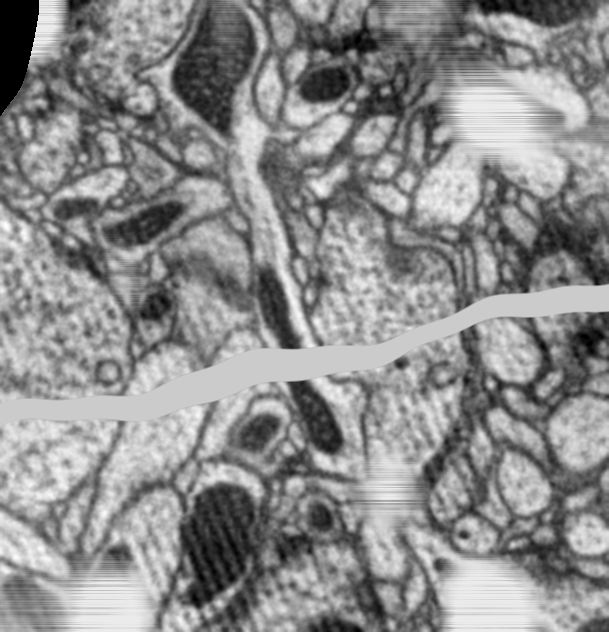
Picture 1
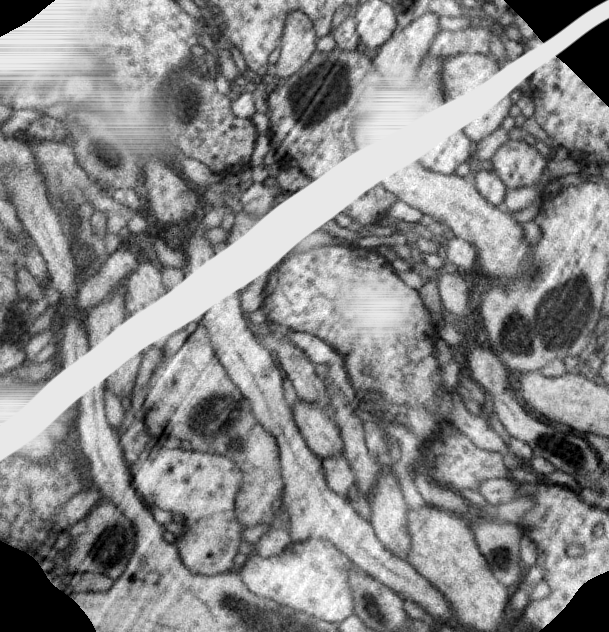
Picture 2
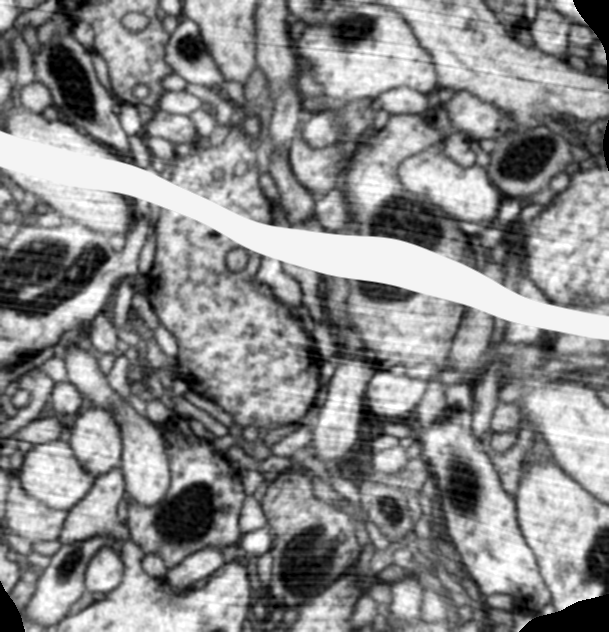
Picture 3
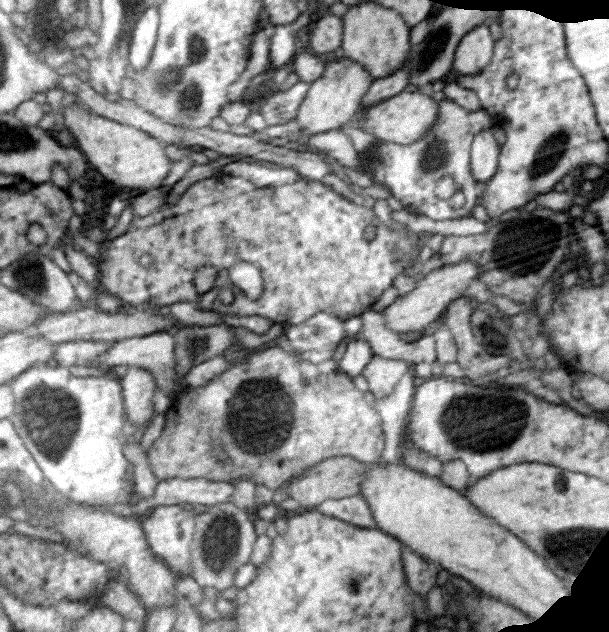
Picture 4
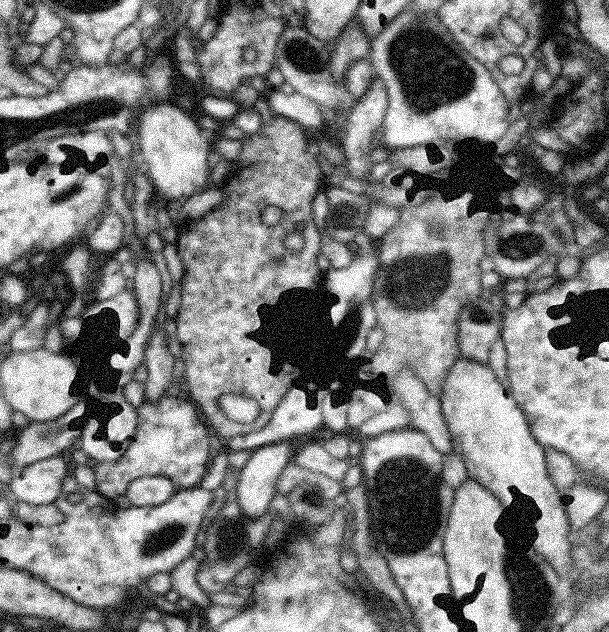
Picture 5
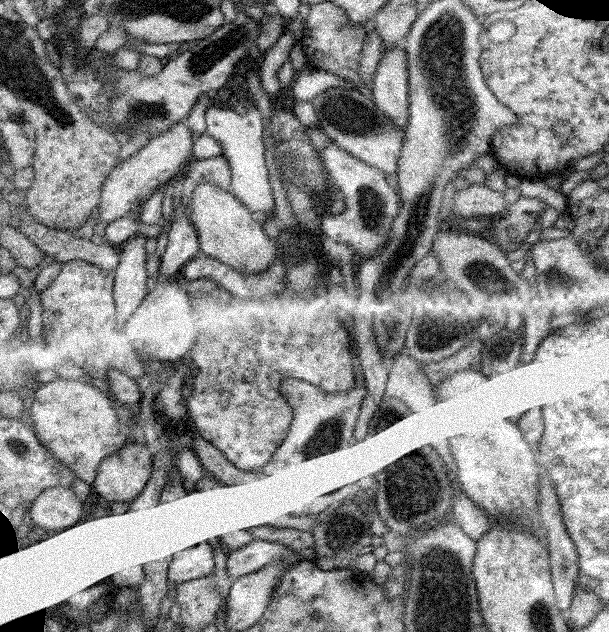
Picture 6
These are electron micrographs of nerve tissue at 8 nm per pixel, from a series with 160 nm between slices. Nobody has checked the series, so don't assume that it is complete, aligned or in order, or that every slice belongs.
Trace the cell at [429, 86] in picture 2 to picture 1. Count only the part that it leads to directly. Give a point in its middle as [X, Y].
[511, 353]

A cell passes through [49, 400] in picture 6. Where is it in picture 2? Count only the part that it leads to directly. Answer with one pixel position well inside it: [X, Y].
[470, 81]

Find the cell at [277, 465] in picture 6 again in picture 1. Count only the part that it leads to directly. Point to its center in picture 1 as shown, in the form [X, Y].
[206, 85]

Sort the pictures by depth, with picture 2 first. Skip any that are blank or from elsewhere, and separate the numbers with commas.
2, 3, 4, 5, 1, 6

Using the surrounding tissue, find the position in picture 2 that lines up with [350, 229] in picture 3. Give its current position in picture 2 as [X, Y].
[266, 401]

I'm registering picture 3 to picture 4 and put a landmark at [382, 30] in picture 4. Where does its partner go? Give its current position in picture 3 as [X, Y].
[60, 489]

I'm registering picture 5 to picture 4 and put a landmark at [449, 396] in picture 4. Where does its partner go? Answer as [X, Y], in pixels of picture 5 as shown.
[384, 470]

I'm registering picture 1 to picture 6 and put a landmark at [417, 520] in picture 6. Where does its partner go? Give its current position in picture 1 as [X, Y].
[247, 474]

